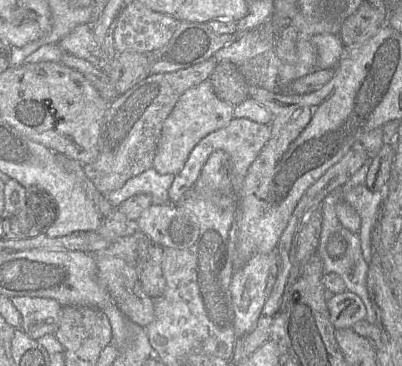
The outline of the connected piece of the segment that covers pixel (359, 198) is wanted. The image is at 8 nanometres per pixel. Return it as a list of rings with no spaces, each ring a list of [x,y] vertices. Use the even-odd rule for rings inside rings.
[[[365,184],[358,185],[343,192],[342,200],[351,205],[361,218],[358,234],[363,257],[369,264],[372,257],[372,230],[384,202],[384,190],[372,191]]]

